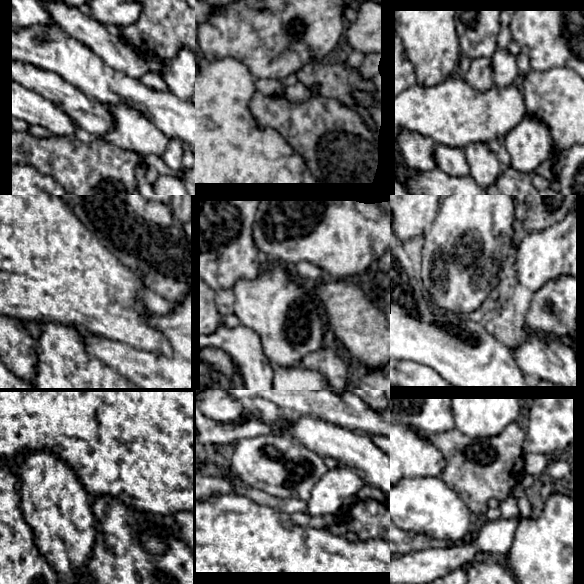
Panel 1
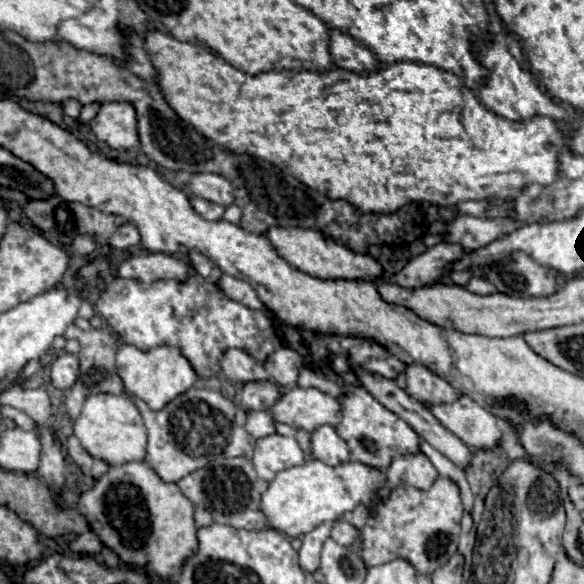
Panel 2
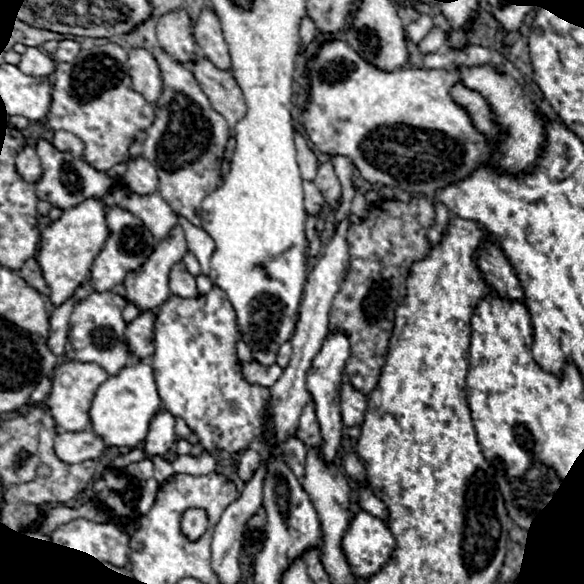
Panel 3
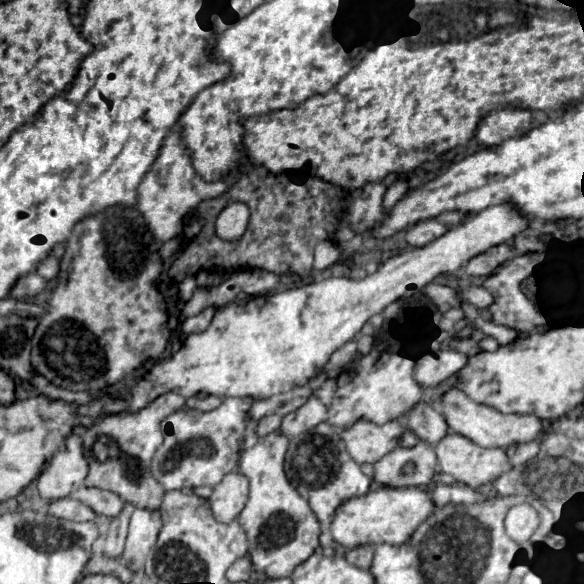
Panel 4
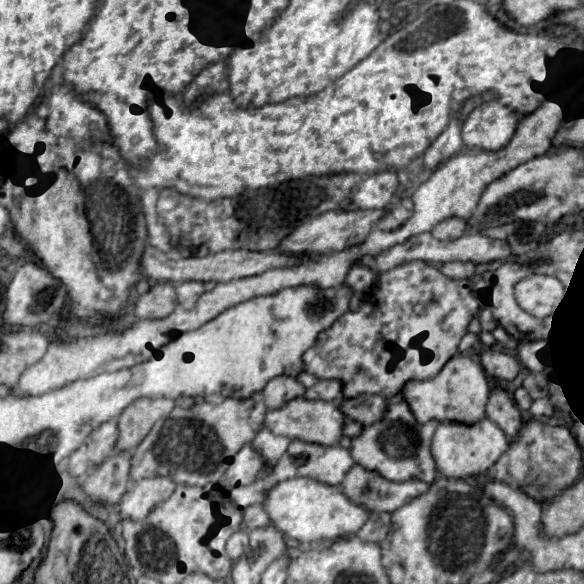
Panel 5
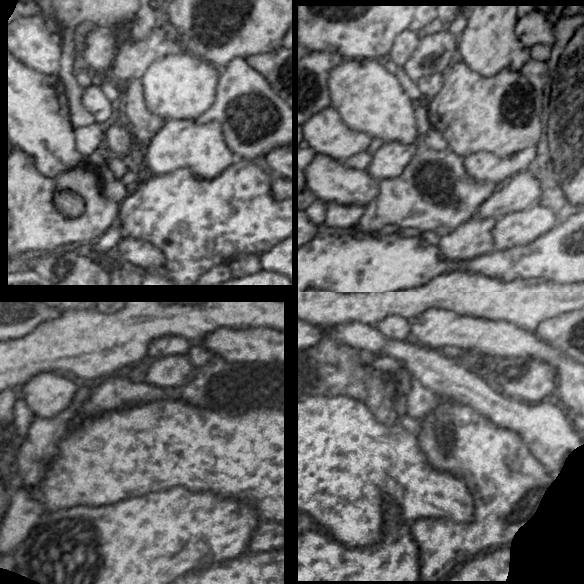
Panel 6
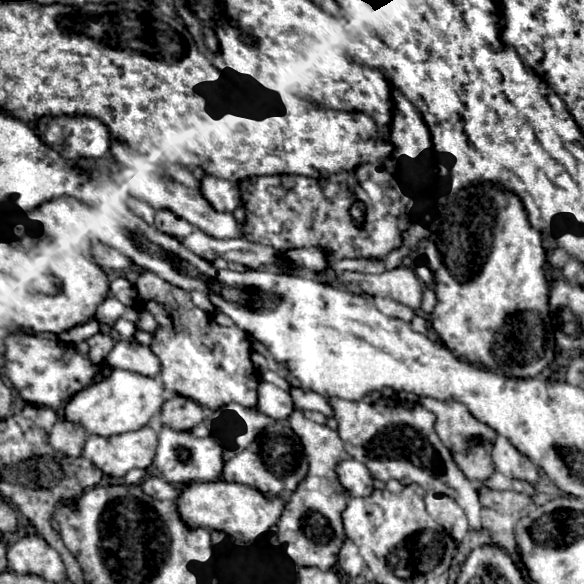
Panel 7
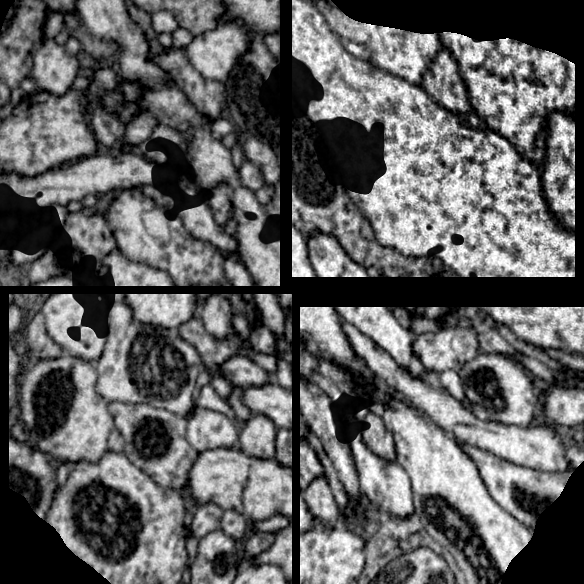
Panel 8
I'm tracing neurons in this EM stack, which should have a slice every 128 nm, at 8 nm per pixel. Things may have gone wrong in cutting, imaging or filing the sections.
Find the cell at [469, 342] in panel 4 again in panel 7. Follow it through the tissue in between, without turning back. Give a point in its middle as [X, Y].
[100, 345]

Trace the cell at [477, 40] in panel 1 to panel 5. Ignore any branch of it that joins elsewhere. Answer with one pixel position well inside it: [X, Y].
[266, 545]

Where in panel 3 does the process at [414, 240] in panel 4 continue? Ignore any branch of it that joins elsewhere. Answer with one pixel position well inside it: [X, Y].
[308, 430]

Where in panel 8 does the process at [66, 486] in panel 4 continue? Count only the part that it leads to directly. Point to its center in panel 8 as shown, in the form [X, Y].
[387, 486]

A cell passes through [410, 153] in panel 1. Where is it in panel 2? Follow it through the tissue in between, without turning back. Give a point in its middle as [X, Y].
[417, 470]

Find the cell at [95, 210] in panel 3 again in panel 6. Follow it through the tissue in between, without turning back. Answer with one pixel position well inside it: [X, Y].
[370, 98]

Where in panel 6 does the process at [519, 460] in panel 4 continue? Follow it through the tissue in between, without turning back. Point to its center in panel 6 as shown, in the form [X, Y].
[144, 125]

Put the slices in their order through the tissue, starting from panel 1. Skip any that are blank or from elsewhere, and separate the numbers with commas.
1, 8, 2, 6, 5, 3, 7, 4

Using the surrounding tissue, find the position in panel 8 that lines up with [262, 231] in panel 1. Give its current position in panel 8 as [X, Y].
[62, 486]

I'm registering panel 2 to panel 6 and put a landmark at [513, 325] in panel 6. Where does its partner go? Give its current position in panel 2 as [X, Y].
[508, 332]

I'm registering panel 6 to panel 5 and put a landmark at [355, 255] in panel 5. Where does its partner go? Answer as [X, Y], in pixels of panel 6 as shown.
[210, 314]

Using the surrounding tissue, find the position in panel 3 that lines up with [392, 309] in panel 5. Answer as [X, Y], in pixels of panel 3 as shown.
[237, 379]

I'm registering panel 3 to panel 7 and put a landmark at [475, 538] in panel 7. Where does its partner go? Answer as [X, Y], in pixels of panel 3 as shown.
[124, 34]

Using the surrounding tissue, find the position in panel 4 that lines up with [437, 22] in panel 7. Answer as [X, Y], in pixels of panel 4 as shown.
[152, 28]

